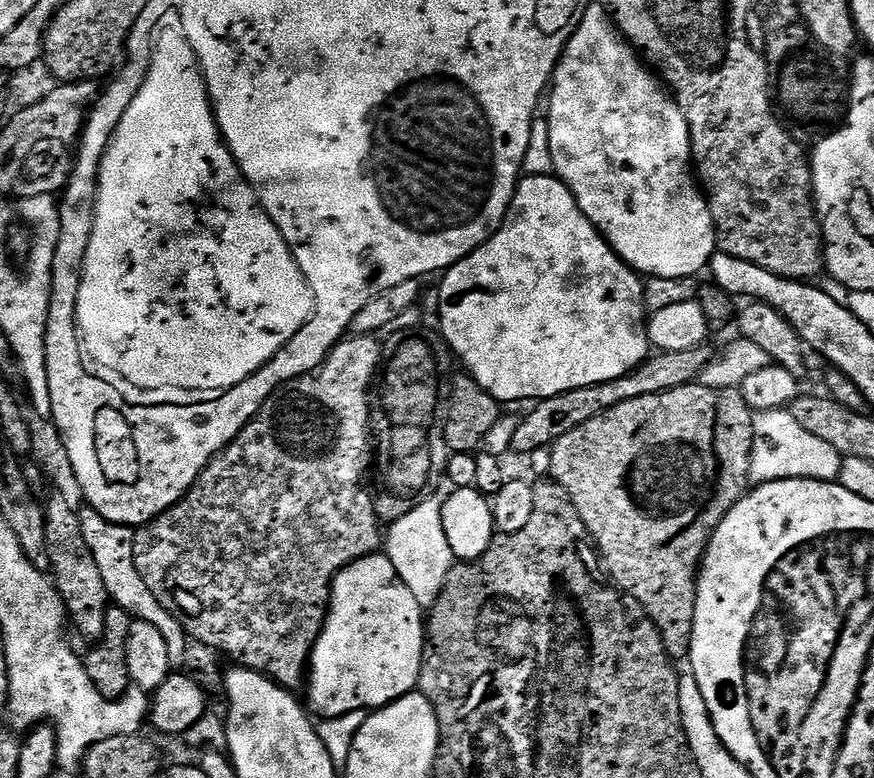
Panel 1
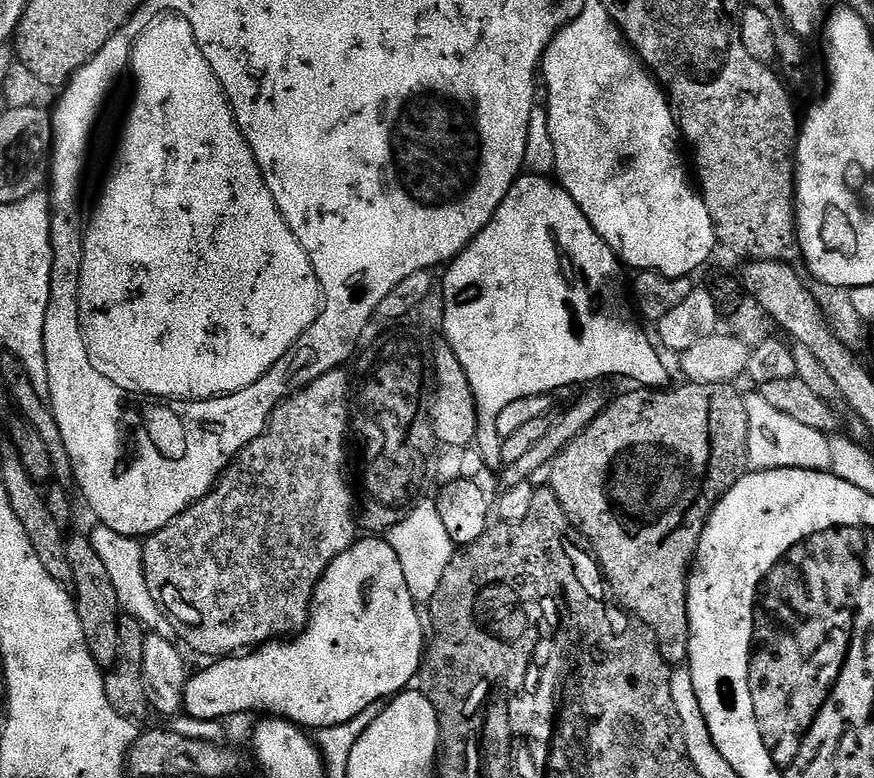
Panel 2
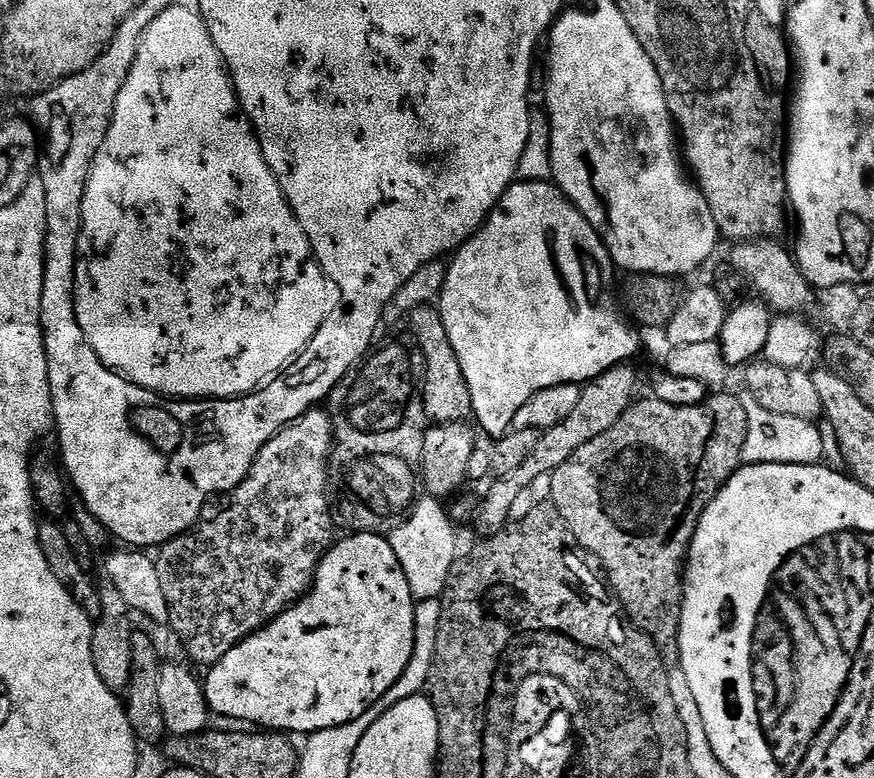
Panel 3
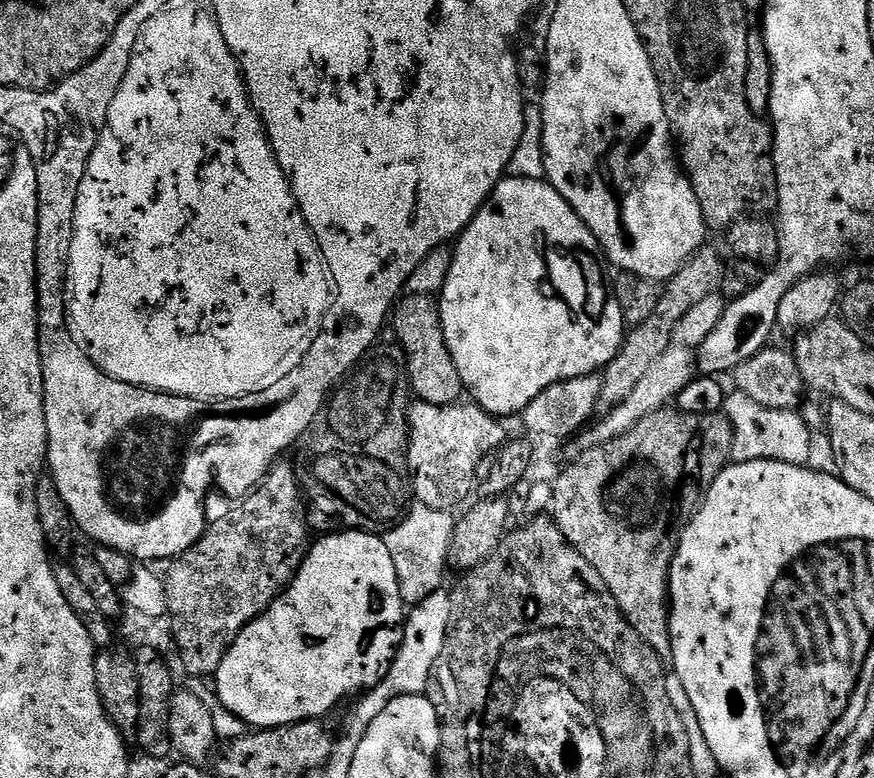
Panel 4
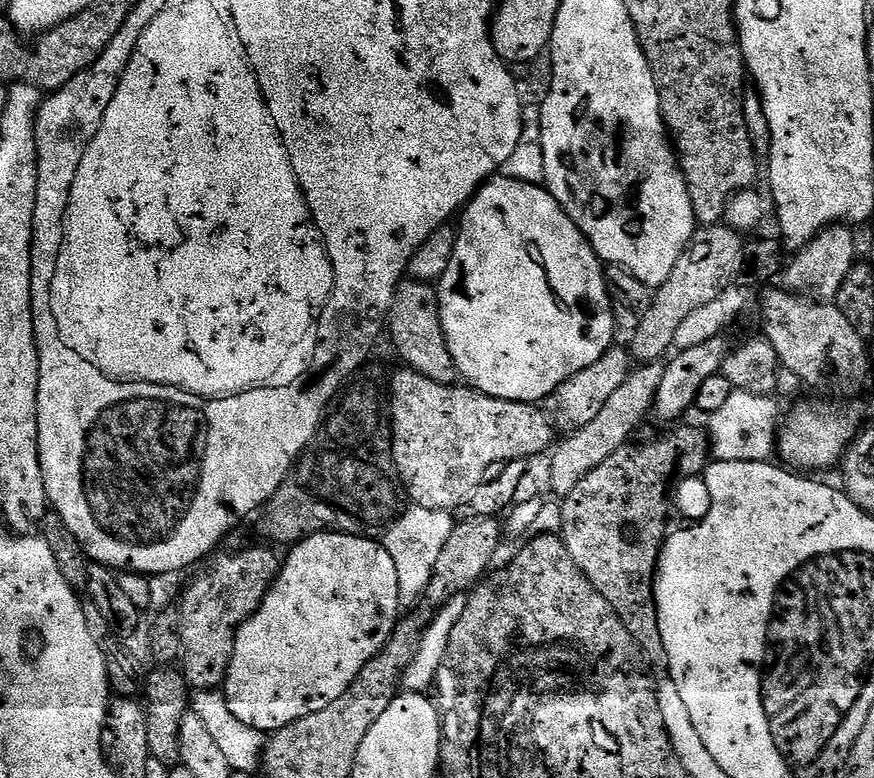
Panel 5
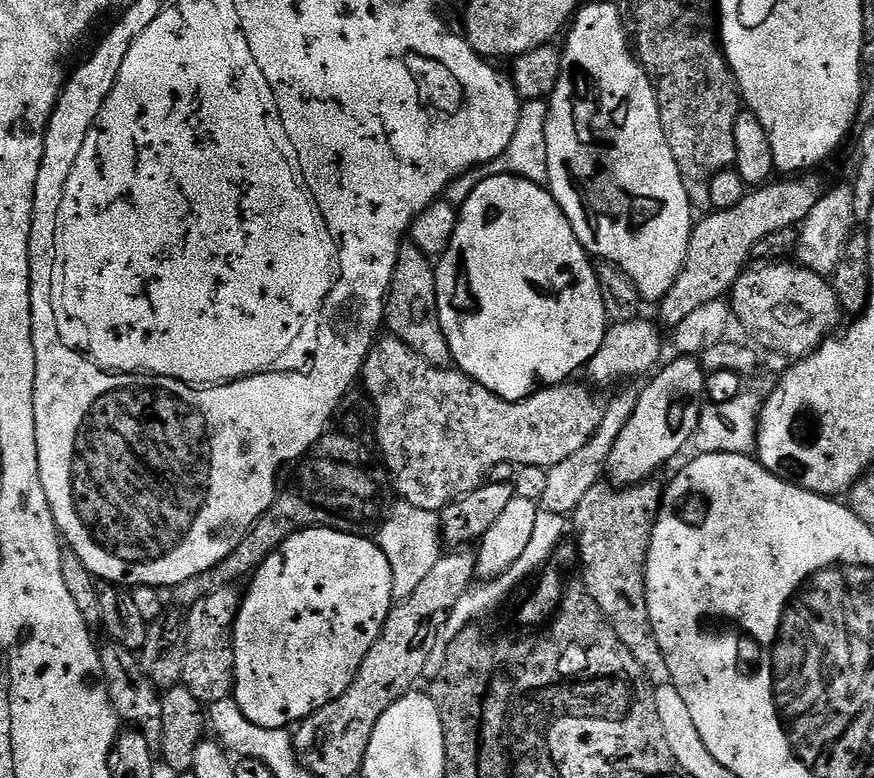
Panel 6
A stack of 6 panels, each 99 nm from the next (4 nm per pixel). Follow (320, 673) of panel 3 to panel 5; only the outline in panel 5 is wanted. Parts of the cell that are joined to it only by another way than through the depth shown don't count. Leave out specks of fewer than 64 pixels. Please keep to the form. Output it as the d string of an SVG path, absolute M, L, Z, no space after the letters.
M325 531L291 545L289 552L292 553L288 557L286 555L283 557L280 573L270 586L266 598L260 604L260 609L248 621L241 624L236 632L234 654L228 667L228 679L224 681L222 691L228 700L234 718L238 718L238 722L246 722L246 726L257 728L261 734L271 734L306 718L306 714L326 710L326 706L330 706L330 702L334 702L334 698L341 696L354 682L354 678L358 678L362 666L366 666L366 662L373 660L388 645L388 641L392 639L392 632L402 616L402 605L398 594L398 570L394 570L394 558L390 558L383 543L376 541L375 544L374 541L368 539L363 535L347 536L344 533Z

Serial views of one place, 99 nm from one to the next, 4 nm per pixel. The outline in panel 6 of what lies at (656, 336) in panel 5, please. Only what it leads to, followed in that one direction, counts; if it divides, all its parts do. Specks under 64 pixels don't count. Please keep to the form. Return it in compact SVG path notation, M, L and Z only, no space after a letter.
M816 174L776 178L749 191L742 198L742 202L738 202L738 206L712 210L705 215L709 215L705 220L697 219L688 243L686 262L672 289L659 301L661 318L669 326L675 326L693 310L698 310L698 306L725 299L736 285L740 273L745 271L746 265L753 259L754 246L758 246L762 238L778 234L778 230L796 228L803 224L810 210L818 206L825 191L826 184L823 184Z

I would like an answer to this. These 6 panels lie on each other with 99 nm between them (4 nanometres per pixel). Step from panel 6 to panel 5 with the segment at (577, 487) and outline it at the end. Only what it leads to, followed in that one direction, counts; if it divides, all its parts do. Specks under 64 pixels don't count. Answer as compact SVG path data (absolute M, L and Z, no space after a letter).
M660 362L633 367L626 382L622 382L622 386L614 390L613 396L608 399L606 406L602 406L602 411L595 416L594 422L565 435L564 441L555 445L551 453L553 456L552 465L548 468L548 480L557 492L557 497L568 496L570 490L574 490L574 486L578 486L578 482L582 482L586 474L590 474L590 470L602 466L602 462L606 462L606 458L610 458L614 450L618 450L635 437L632 435L635 434L636 427L650 416L656 407L656 395L663 384L665 369L665 365Z

